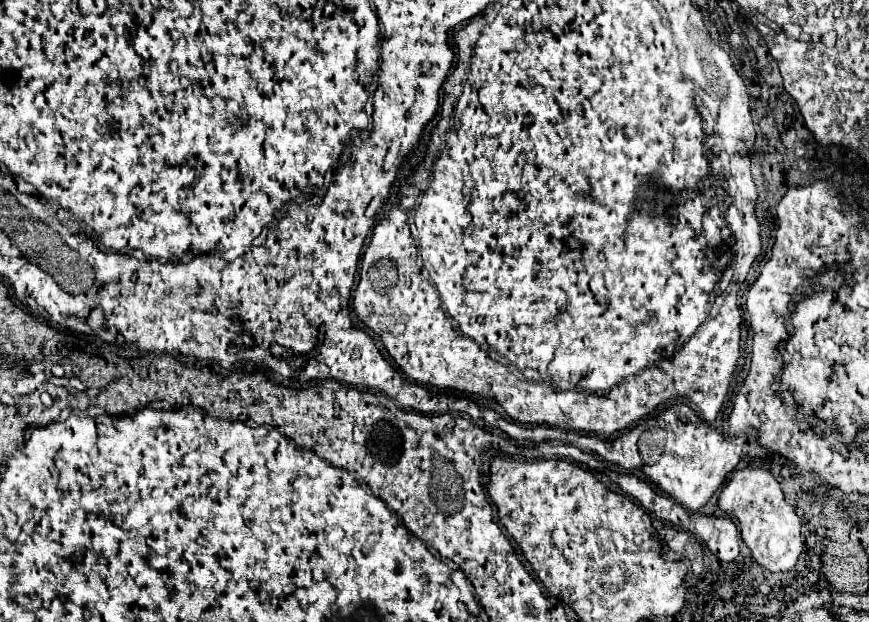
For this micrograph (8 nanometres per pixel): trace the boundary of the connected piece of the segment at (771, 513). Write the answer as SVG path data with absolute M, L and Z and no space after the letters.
M743 468L735 470L719 496L719 508L741 522L743 542L751 550L753 558L771 572L791 570L803 552L803 536L801 536L801 518L795 508L785 502L781 492L781 484L775 476L765 468Z

